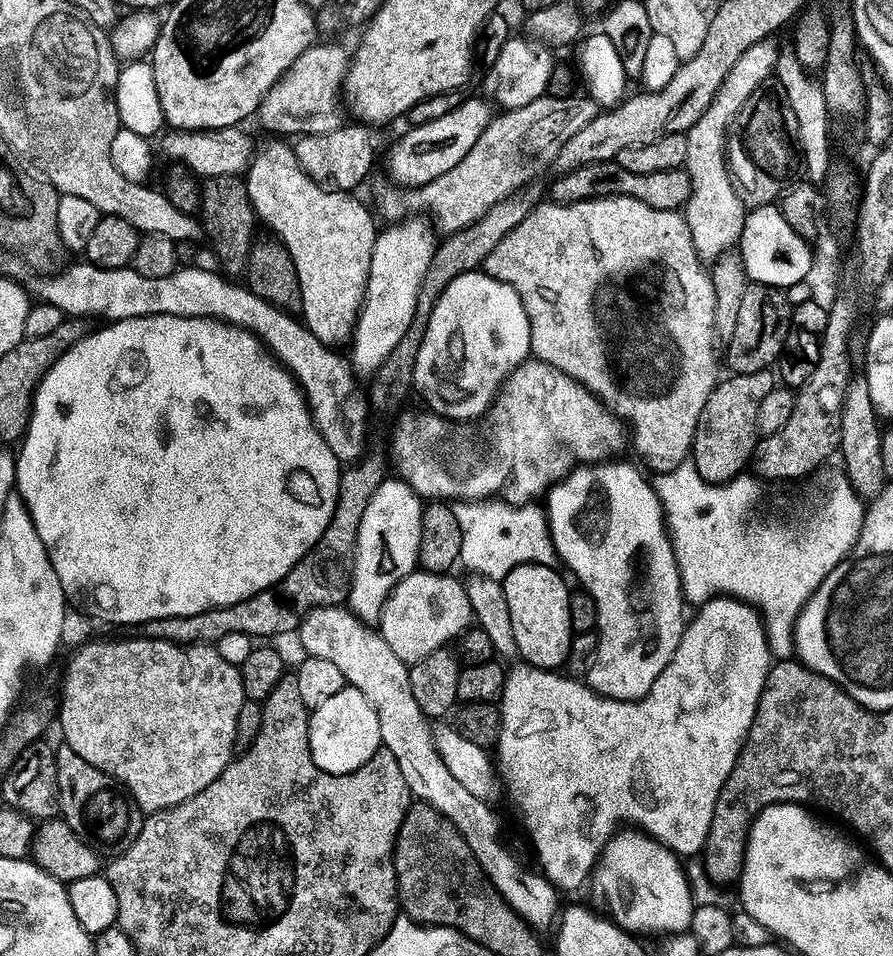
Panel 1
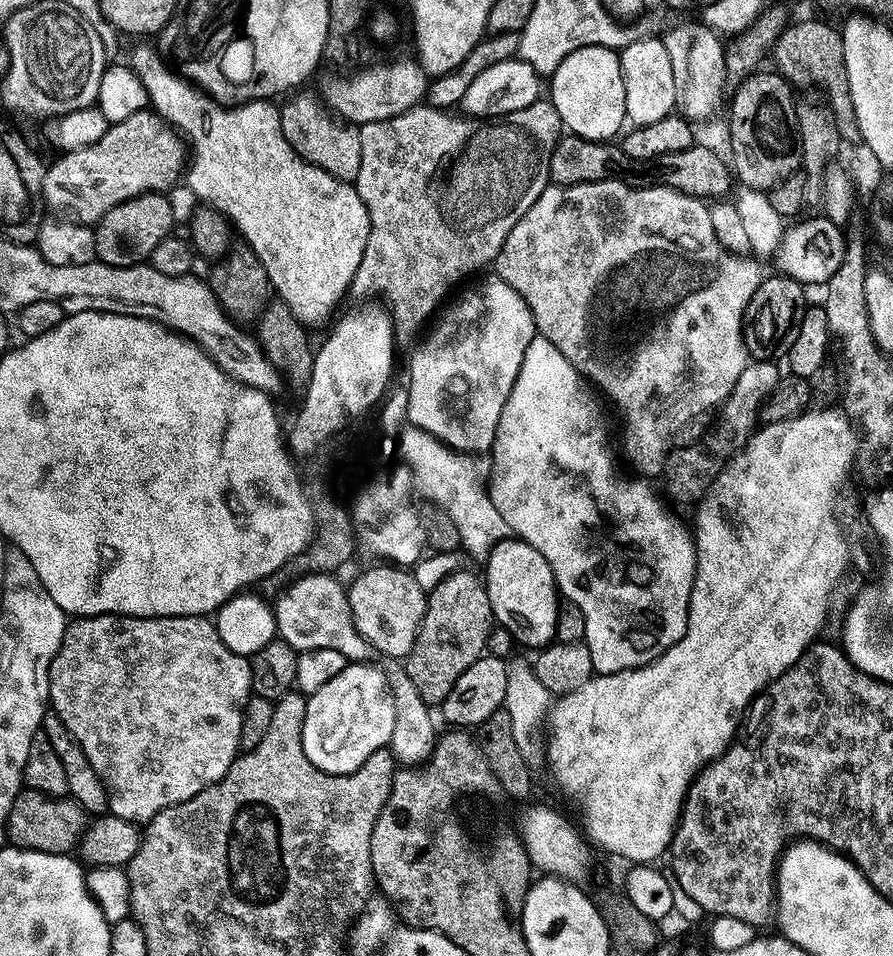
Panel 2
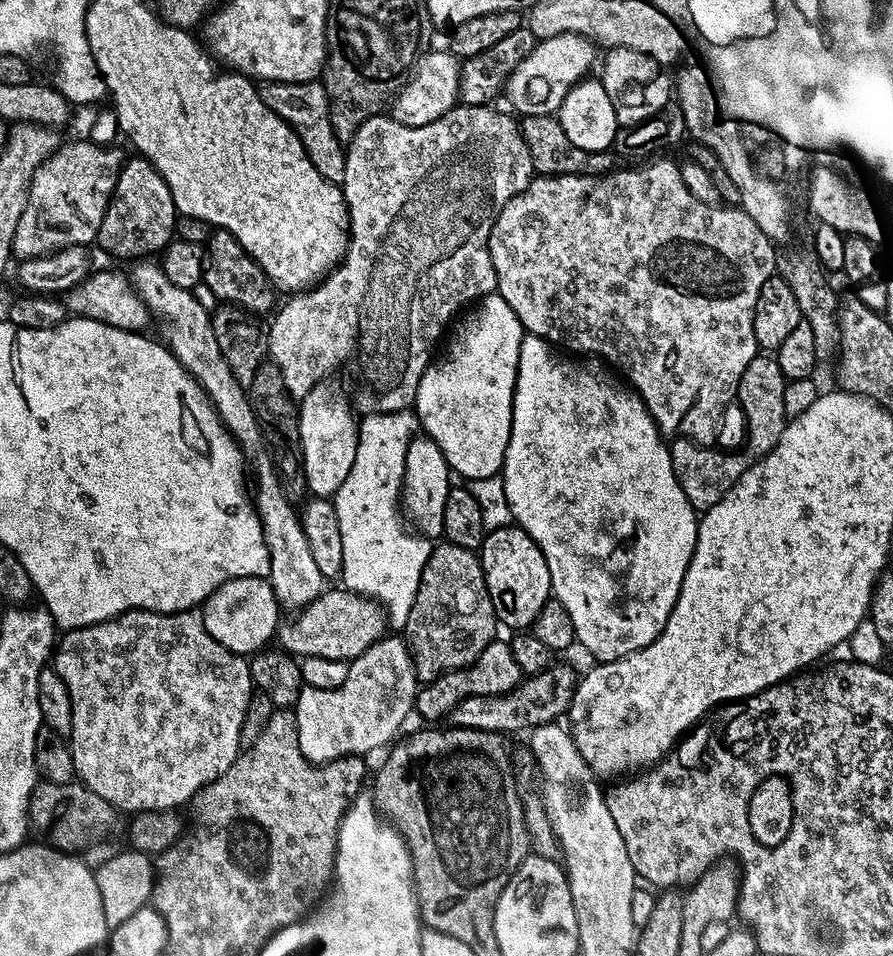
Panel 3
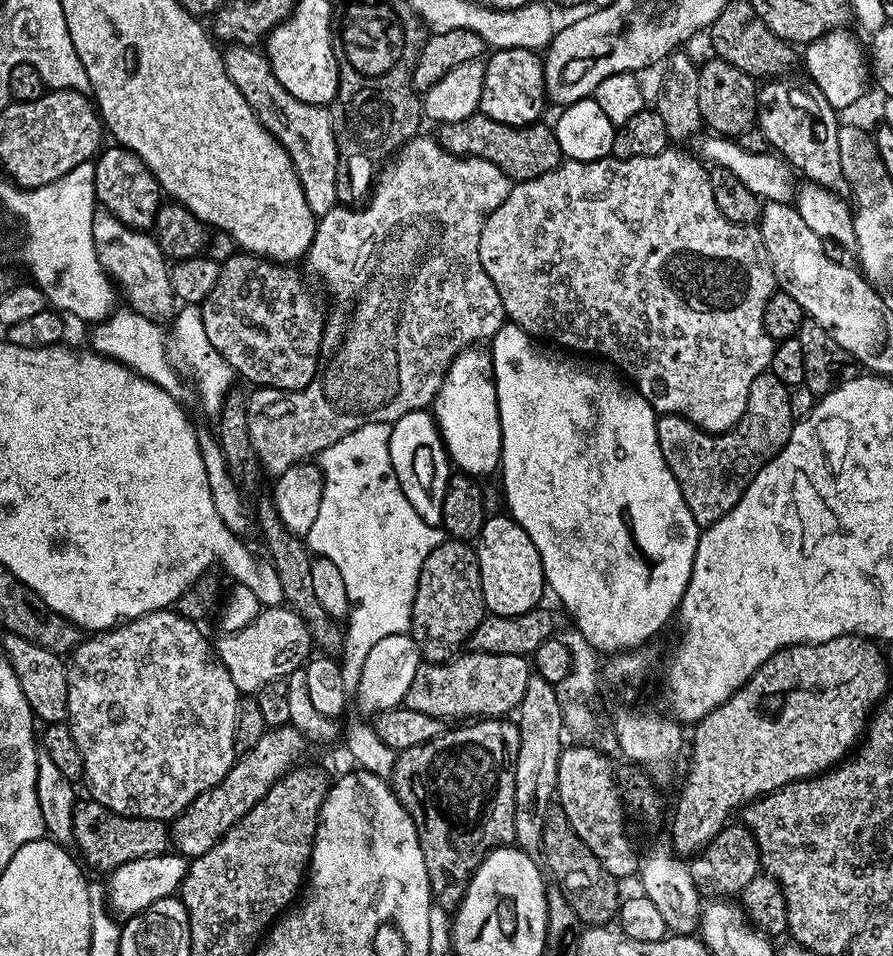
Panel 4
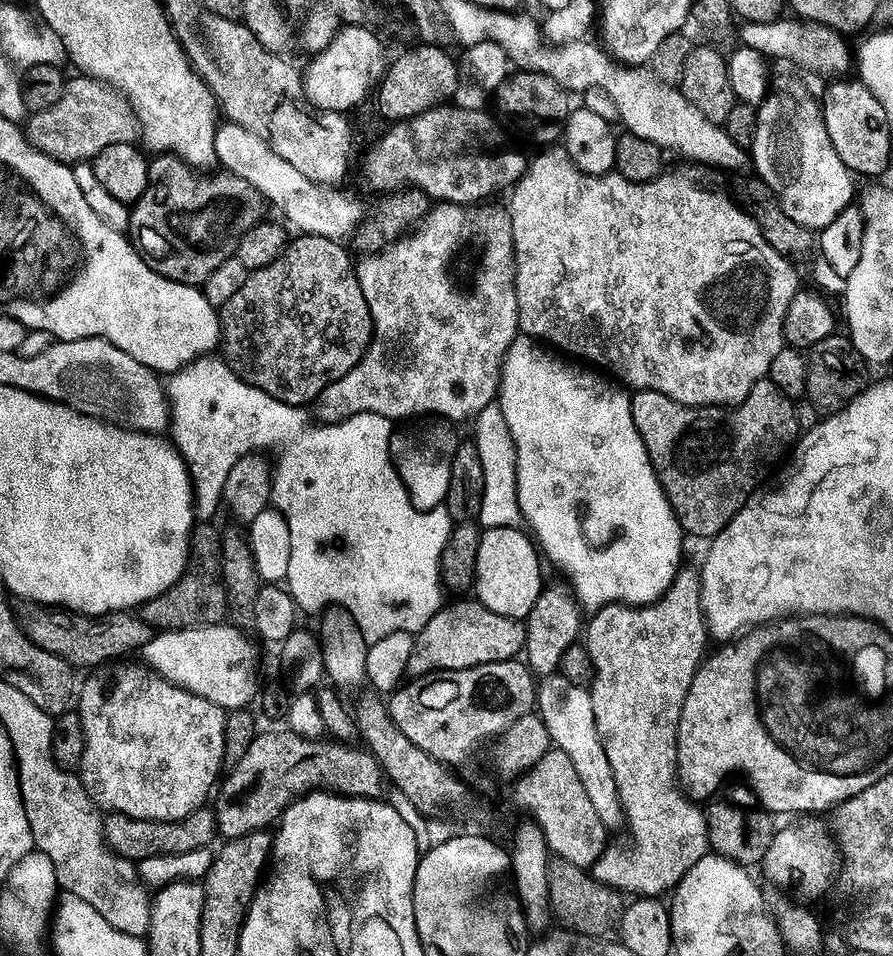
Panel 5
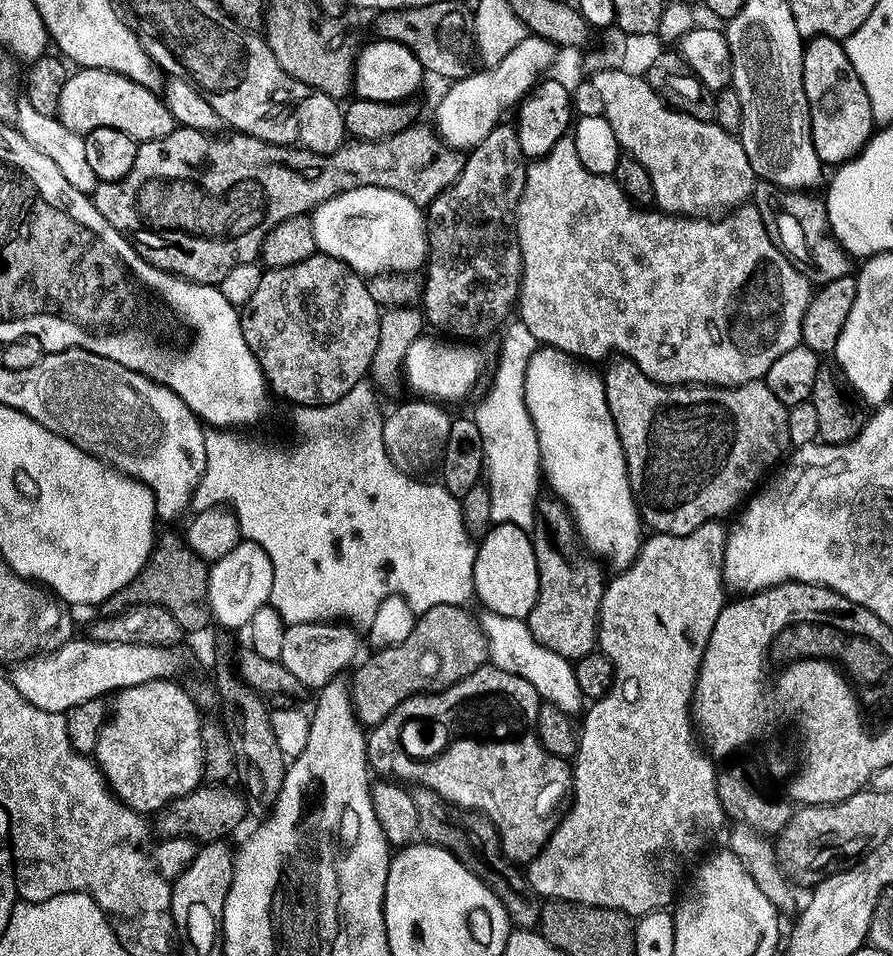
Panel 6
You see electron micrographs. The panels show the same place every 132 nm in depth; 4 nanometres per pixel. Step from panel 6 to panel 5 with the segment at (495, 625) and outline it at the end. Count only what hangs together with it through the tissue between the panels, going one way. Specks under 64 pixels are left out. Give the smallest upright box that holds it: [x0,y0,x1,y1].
[534,675,624,826]

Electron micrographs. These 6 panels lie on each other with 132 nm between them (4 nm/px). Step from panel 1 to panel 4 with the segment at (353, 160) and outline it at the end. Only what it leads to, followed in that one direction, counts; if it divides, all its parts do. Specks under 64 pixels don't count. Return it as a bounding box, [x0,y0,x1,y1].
[222,44,338,218]

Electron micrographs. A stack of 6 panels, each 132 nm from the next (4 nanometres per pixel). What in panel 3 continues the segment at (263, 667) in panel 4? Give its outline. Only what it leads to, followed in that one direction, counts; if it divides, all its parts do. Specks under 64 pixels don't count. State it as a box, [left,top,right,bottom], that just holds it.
[278,590,386,661]

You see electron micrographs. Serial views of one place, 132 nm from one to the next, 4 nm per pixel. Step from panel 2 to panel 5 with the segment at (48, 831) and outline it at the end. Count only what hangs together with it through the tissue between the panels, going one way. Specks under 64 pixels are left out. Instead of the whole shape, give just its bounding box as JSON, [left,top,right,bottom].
[103,806,218,862]

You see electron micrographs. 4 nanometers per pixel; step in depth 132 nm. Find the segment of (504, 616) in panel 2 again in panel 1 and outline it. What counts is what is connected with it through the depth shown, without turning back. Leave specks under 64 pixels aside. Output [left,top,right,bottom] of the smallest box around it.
[502,563,574,670]

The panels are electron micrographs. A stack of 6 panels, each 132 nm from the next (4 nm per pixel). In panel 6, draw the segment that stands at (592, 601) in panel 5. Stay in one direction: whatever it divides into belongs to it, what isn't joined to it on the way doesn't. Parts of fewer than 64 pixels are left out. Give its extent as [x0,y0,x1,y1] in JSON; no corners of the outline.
[525,351,642,570]

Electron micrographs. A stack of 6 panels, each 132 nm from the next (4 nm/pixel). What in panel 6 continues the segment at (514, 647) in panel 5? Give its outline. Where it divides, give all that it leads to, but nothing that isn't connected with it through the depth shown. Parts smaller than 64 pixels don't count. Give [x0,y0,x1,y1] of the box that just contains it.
[350,604,489,724]

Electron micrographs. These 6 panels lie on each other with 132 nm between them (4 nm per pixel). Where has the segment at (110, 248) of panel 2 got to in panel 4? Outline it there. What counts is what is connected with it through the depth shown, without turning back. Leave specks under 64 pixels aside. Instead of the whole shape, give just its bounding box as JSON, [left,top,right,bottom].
[91,147,161,230]

